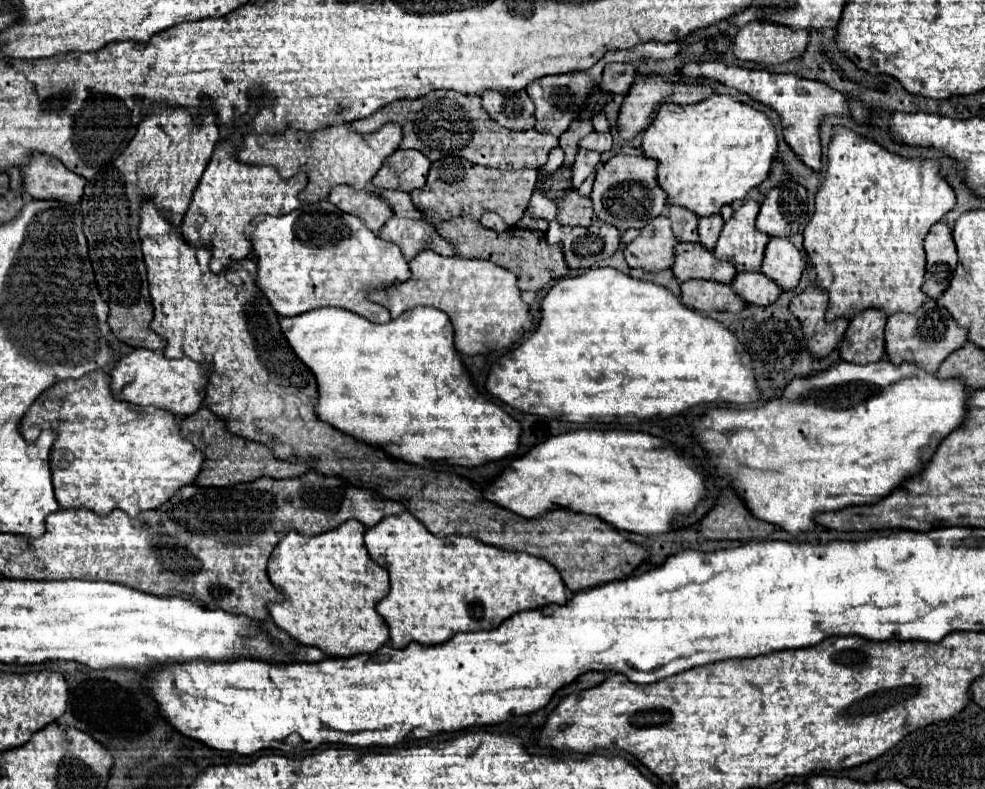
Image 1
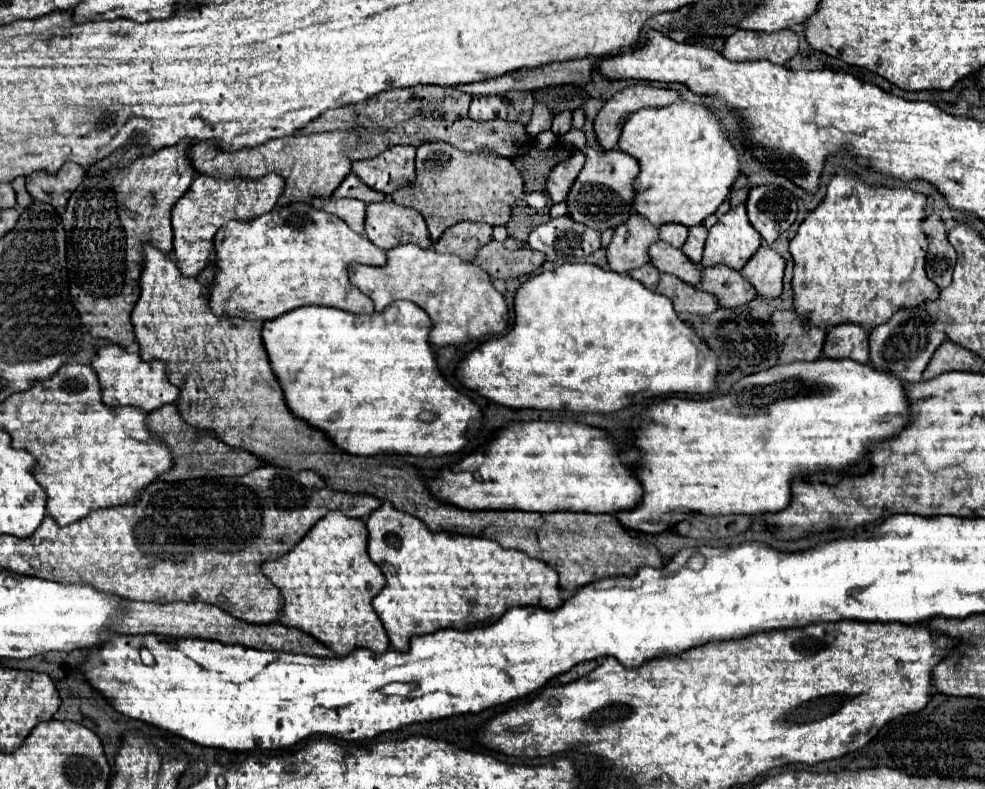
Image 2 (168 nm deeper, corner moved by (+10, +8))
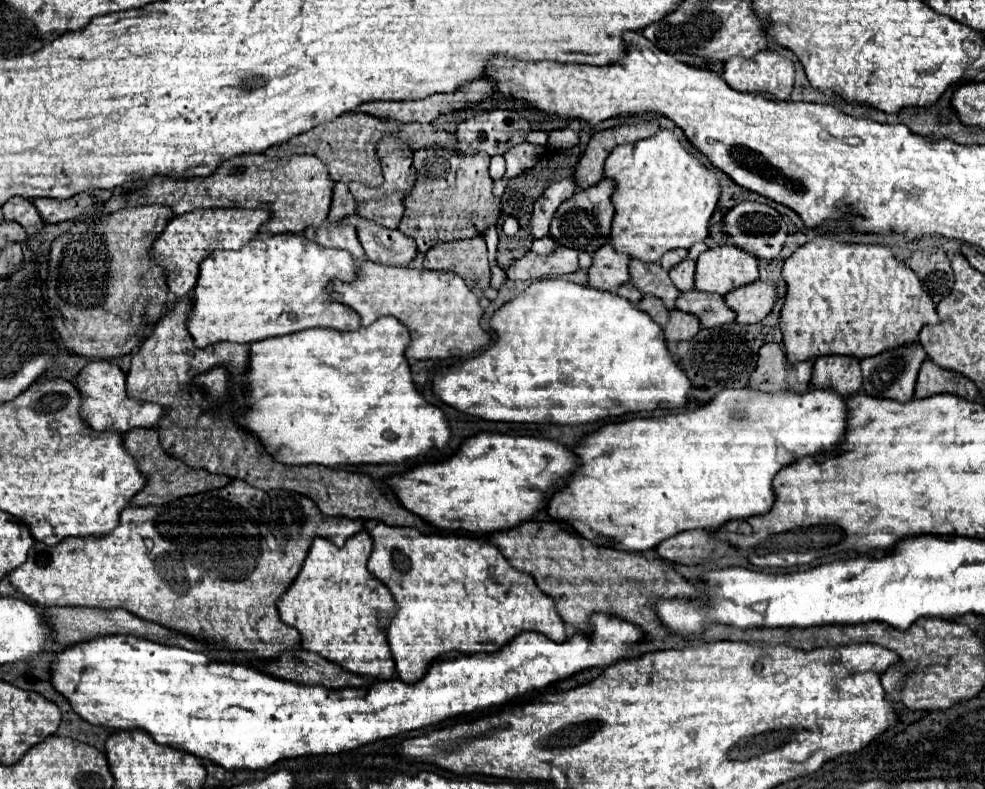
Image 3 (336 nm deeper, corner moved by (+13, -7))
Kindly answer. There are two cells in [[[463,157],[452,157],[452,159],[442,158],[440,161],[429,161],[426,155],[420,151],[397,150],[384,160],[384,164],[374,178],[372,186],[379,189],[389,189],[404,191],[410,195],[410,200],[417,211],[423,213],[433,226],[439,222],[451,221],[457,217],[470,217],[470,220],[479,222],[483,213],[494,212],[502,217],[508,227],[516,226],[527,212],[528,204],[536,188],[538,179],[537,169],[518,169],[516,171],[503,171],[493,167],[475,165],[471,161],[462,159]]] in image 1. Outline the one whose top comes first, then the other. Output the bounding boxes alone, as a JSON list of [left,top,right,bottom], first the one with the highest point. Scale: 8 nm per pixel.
[[371,150,431,194],[409,157,537,227]]

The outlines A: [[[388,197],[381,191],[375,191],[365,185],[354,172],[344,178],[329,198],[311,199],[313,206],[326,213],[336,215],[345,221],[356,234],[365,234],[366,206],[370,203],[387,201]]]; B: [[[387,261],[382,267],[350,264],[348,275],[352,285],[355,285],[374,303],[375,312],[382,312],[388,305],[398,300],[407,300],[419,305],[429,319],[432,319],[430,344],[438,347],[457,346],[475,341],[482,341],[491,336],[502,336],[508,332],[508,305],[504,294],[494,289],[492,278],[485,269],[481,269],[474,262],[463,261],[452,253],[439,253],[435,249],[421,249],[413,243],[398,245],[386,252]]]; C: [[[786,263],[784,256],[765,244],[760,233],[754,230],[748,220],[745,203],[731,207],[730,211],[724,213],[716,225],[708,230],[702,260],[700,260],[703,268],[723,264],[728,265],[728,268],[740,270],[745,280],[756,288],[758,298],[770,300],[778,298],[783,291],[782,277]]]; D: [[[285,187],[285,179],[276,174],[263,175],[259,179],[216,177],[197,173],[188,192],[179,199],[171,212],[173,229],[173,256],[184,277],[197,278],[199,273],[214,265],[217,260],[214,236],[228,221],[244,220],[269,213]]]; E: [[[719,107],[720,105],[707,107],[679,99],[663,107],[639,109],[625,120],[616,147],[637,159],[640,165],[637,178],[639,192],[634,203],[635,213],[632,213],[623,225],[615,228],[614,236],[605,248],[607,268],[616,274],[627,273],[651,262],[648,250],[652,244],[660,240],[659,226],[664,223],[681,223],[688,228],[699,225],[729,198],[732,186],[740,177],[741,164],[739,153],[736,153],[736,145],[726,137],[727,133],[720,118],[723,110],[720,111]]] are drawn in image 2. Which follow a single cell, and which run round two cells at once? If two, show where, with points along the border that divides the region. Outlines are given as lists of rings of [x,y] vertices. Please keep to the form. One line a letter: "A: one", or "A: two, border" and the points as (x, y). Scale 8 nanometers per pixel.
A: two, border (332, 196), (334, 199), (341, 197), (357, 198), (367, 203)
B: one
C: two, border (763, 242), (751, 256), (741, 269)
D: one
E: two, border (635, 213), (638, 212), (658, 226)

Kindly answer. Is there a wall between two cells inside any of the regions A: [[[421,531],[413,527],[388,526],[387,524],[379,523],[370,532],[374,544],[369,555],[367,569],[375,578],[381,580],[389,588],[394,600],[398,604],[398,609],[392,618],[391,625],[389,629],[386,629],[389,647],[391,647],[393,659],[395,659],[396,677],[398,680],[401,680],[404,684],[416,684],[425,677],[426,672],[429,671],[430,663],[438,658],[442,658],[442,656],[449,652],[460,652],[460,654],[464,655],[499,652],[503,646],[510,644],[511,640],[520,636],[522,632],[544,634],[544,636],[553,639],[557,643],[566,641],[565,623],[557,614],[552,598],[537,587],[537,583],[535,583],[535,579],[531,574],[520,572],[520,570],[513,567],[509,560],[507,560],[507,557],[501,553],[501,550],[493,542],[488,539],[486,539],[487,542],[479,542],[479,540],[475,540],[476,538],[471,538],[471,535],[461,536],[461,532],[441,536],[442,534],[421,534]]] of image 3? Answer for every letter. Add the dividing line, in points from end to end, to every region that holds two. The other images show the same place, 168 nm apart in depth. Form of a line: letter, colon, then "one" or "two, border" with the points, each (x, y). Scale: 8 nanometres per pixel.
A: one

